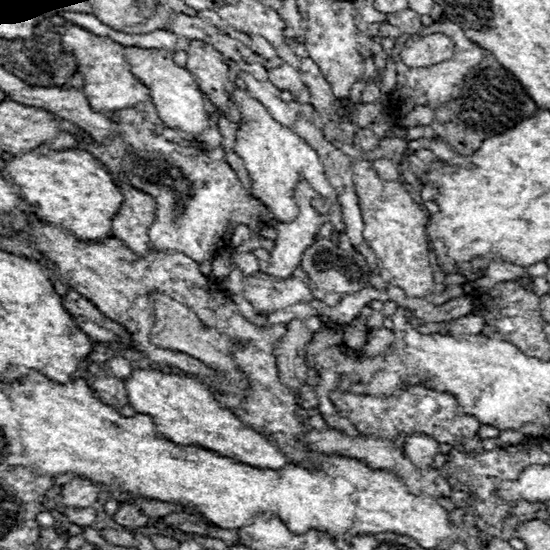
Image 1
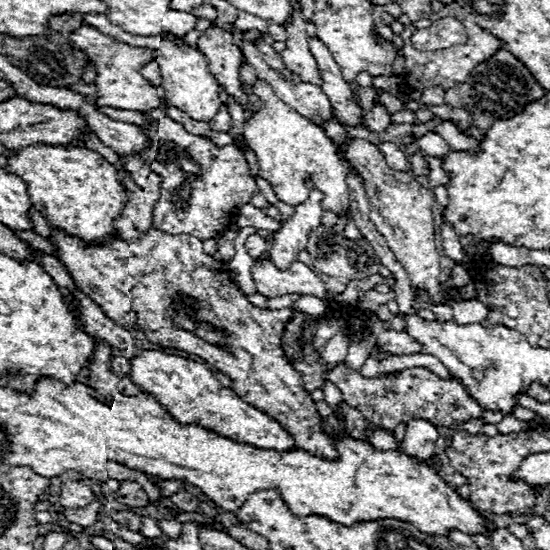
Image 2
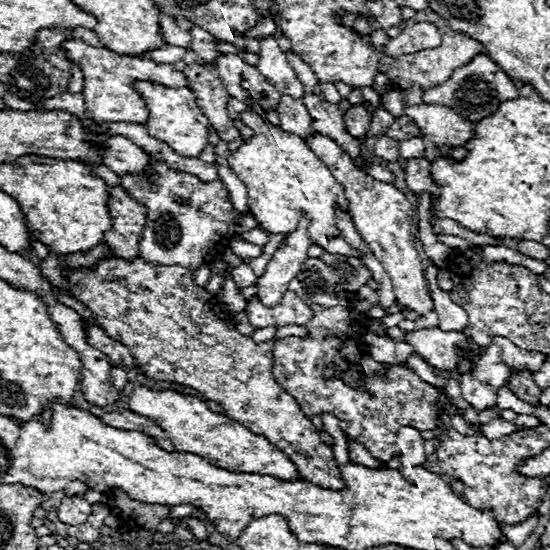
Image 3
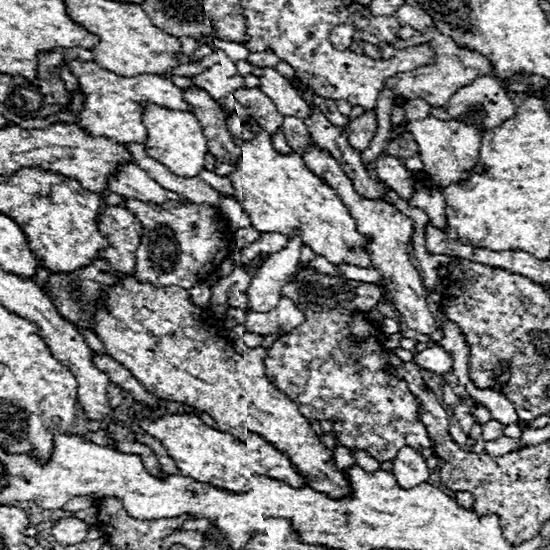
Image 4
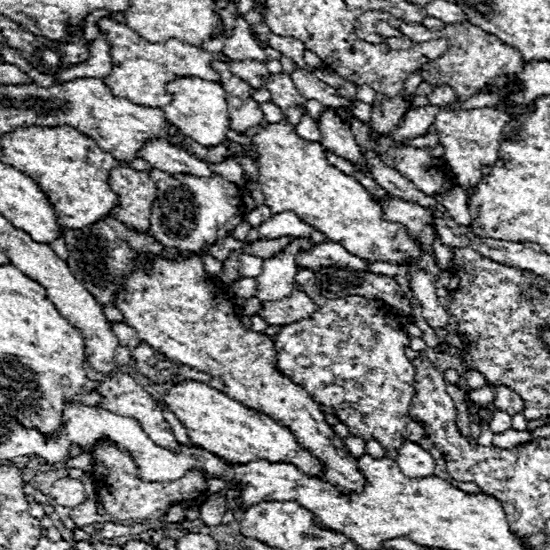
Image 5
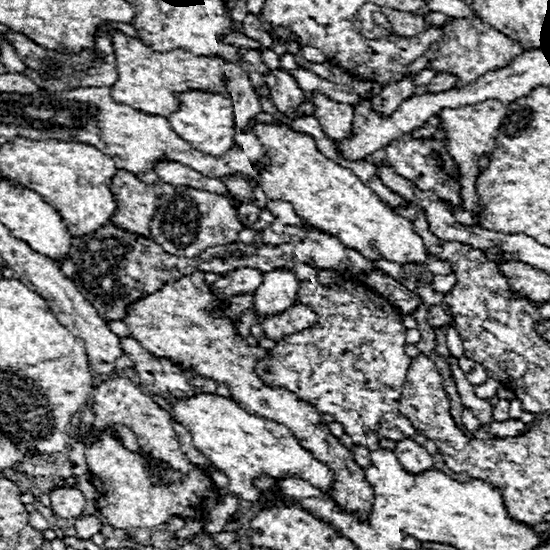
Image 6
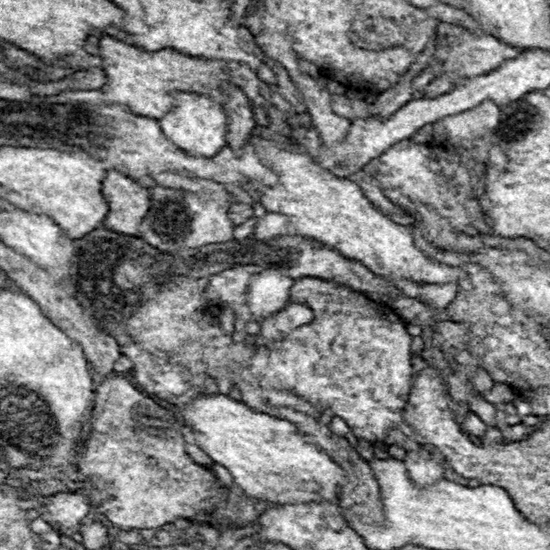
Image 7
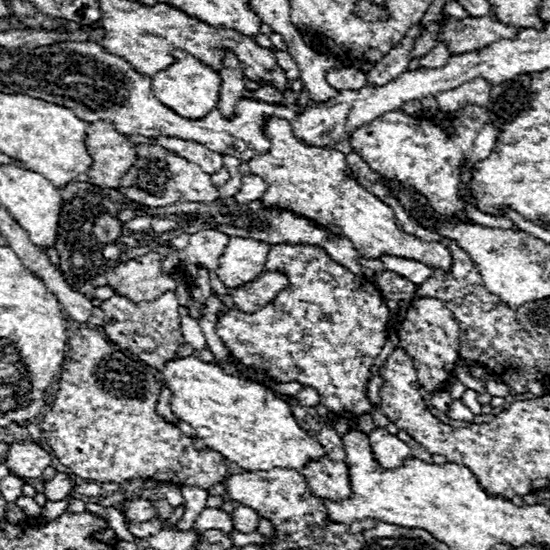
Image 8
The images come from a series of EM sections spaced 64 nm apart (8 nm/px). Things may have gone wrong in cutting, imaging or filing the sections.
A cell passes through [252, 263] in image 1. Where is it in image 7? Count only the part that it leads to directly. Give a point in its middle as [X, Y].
[231, 287]

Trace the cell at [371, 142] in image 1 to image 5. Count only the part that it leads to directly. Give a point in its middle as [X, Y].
[386, 117]

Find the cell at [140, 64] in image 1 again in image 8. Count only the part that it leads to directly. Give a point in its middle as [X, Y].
[189, 87]

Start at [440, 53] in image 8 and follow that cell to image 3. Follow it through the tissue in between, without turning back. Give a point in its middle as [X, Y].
[413, 97]

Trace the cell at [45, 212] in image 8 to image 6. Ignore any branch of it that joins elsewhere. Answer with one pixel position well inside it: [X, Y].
[22, 210]

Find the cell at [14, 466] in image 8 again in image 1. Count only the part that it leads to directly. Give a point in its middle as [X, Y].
[79, 493]

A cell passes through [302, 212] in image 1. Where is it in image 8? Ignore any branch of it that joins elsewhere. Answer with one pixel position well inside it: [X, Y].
[246, 259]

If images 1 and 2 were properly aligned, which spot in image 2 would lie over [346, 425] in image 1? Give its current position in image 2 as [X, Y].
[349, 407]

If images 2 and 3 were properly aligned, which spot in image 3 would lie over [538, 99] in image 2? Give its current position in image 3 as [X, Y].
[514, 99]

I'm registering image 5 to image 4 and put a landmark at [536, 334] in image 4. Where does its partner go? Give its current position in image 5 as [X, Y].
[548, 329]

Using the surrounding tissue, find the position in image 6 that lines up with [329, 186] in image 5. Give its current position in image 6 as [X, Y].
[326, 178]

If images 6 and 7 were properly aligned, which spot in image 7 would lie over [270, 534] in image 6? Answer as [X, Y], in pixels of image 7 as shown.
[275, 531]

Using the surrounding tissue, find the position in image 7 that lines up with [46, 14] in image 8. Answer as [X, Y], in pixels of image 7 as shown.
[51, 66]

